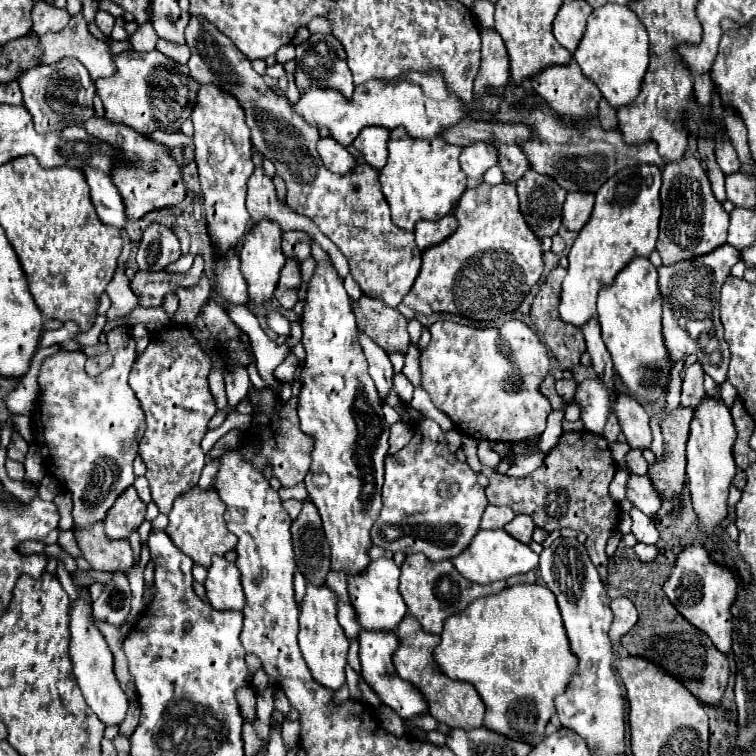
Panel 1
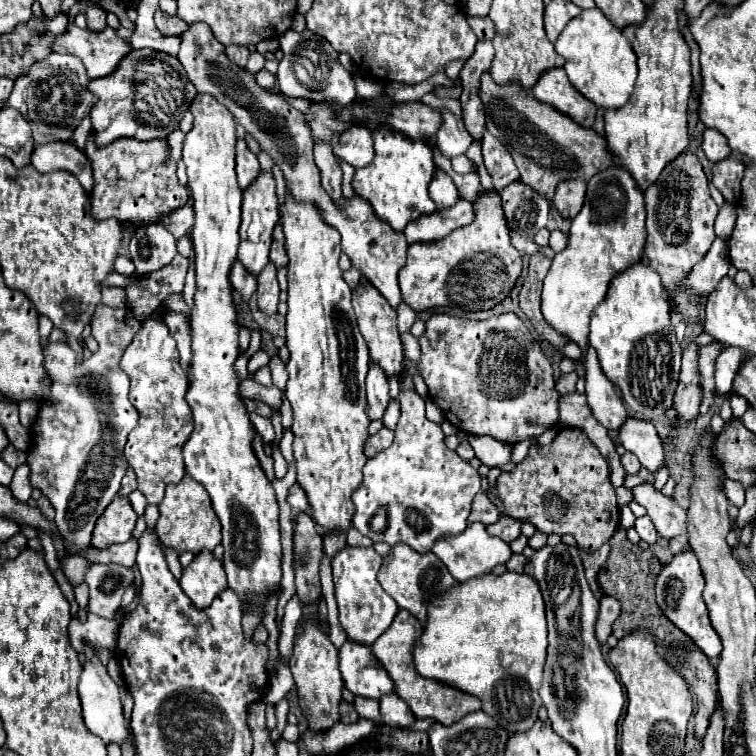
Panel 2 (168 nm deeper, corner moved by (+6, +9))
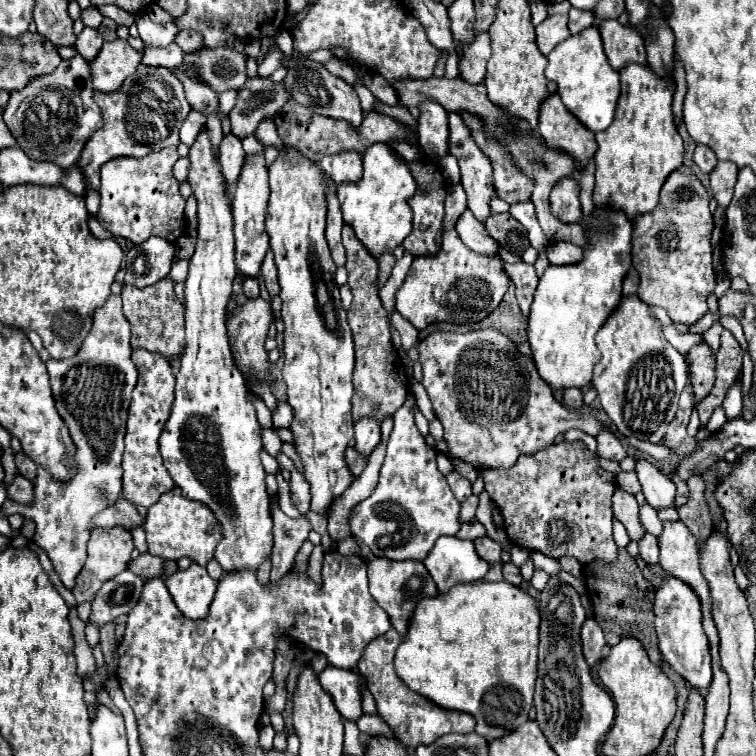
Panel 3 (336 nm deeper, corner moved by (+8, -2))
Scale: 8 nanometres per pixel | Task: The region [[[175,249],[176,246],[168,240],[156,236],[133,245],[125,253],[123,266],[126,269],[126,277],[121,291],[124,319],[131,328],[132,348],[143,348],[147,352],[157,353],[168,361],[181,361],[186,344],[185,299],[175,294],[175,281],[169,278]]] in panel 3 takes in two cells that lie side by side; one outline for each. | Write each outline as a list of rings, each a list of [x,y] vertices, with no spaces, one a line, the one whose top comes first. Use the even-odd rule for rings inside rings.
[[[156,236],[150,237],[141,244],[133,245],[125,253],[124,284],[144,288],[169,277],[175,259],[175,249],[176,246],[170,244],[168,240]]]
[[[164,278],[144,288],[124,285],[121,291],[124,319],[131,328],[131,345],[133,349],[143,348],[147,352],[164,356],[168,361],[181,361],[185,348],[185,299],[175,294],[175,281]]]

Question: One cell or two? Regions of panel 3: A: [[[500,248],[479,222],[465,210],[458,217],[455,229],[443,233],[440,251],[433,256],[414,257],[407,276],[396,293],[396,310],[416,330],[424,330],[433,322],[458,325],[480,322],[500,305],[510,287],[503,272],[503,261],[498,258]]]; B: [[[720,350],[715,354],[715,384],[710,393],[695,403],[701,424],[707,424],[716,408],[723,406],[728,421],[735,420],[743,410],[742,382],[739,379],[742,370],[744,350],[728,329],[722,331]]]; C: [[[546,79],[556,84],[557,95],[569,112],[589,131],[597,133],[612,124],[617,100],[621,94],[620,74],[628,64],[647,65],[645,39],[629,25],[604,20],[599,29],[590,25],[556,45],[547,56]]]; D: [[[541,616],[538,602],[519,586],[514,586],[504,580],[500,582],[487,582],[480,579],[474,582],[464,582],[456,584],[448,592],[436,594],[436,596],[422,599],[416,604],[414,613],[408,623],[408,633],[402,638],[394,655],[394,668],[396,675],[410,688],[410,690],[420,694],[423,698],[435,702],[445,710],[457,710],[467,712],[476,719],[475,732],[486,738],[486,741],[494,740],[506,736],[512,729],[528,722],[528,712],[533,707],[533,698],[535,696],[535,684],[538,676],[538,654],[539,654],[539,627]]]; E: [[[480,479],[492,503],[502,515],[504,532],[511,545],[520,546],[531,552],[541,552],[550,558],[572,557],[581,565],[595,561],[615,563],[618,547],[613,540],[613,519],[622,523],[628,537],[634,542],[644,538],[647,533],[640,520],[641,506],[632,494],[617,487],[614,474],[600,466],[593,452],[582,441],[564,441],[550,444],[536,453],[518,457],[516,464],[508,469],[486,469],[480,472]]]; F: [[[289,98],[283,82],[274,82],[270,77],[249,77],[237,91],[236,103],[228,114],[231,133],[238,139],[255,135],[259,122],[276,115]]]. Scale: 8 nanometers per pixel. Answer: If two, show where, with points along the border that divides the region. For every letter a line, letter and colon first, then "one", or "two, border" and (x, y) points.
A: two, border (454, 230), (460, 240), (472, 251), (477, 254), (497, 258)
B: two, border (738, 378), (727, 389), (721, 405)
C: two, border (599, 29), (606, 61), (618, 73)
D: one
E: two, border (617, 487), (610, 498), (613, 518)
F: one

